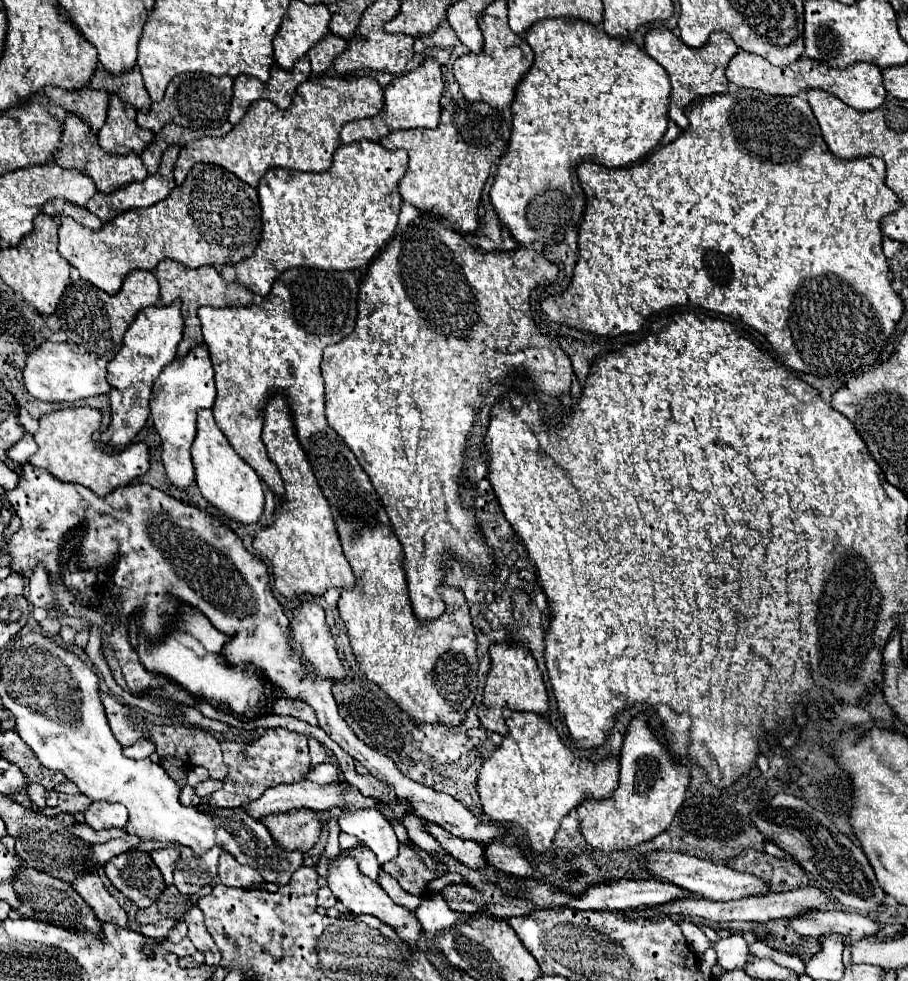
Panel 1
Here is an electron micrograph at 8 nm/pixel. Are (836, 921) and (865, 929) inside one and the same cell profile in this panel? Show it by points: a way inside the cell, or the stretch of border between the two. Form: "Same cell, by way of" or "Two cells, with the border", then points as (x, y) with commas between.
Same cell, by way of (852, 924)

